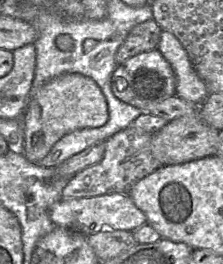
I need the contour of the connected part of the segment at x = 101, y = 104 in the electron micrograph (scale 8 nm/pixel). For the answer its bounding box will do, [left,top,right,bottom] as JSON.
[23,73,108,164]

